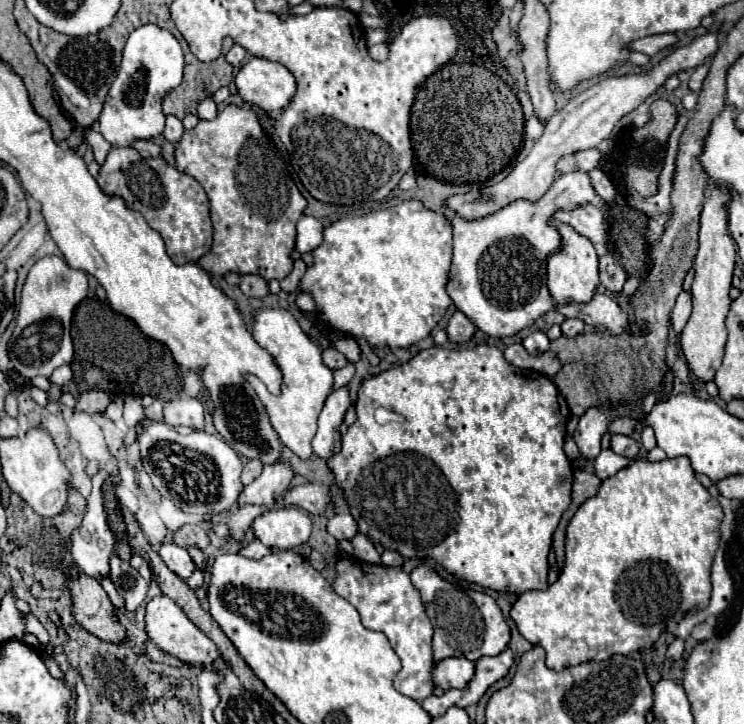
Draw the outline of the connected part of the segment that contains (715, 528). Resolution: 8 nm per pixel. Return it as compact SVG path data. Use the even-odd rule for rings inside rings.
M667 458L663 462L649 462L649 460L637 460L629 466L625 466L623 470L619 470L615 476L607 478L601 482L599 492L585 500L585 504L581 504L581 508L575 512L575 516L571 518L569 526L567 526L567 540L565 540L565 566L559 574L559 578L547 586L545 590L529 590L521 596L517 596L517 600L511 606L511 618L517 624L521 636L525 640L529 640L533 646L543 646L547 652L547 666L551 670L561 670L567 666L577 666L583 662L601 662L607 660L607 656L615 656L615 654L631 654L635 650L643 650L645 648L645 638L649 638L651 642L655 642L659 638L659 634L667 628L667 624L673 620L677 610L703 610L703 606L707 606L709 596L711 596L711 580L709 580L709 568L713 562L713 554L717 550L719 544L719 536L721 536L721 522L723 522L723 510L719 506L719 502L715 498L711 498L711 494L697 482L695 472L691 470L689 458Z

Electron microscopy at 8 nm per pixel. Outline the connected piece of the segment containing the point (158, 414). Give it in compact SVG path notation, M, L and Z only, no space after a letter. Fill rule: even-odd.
M155 398L155 402L145 410L145 416L151 420L161 420L163 418L163 398Z

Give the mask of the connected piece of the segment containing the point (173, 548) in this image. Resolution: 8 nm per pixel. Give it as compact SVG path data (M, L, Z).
M161 544L159 548L161 560L167 564L171 572L175 572L179 578L189 578L195 570L195 564L191 562L191 556L185 548L179 548L177 544Z

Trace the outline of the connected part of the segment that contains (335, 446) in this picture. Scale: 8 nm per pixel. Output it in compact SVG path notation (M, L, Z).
M347 386L337 388L327 396L325 406L319 414L317 434L313 438L313 452L319 458L329 460L333 454L337 454L341 450L339 426L343 422L343 416L347 412L349 404L351 404L351 398L349 398L349 388Z

